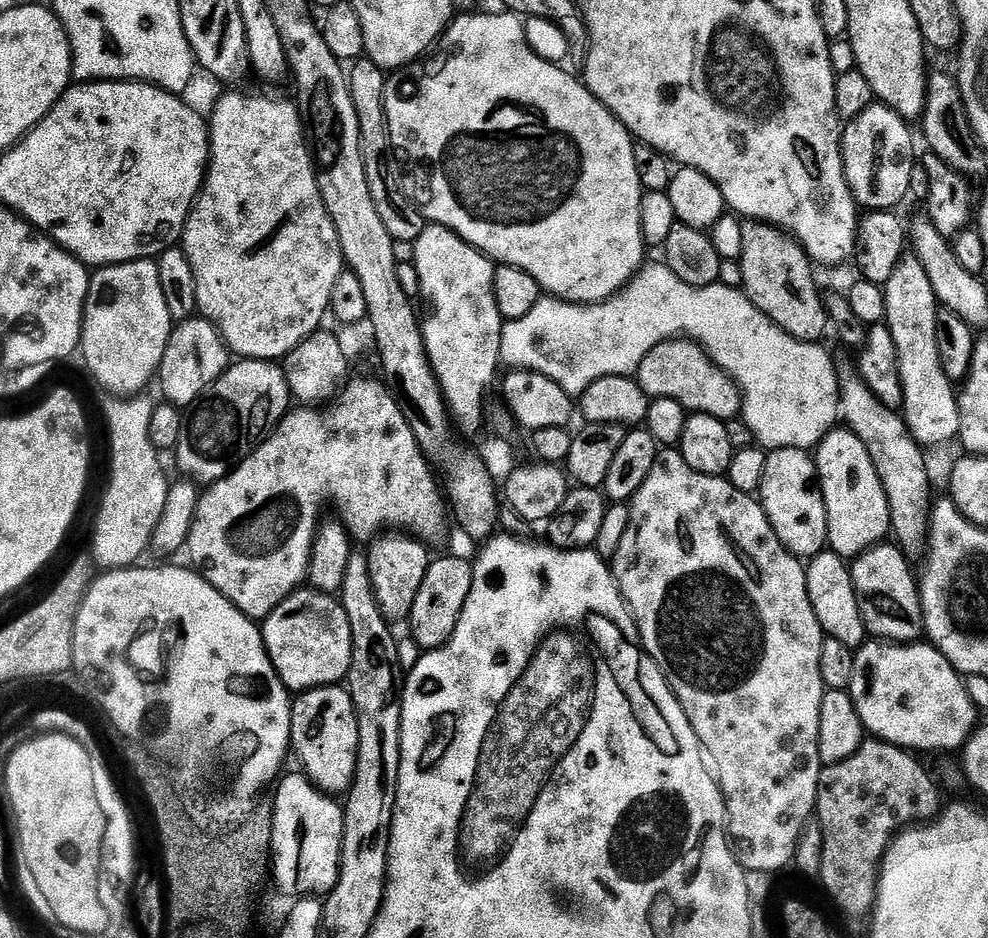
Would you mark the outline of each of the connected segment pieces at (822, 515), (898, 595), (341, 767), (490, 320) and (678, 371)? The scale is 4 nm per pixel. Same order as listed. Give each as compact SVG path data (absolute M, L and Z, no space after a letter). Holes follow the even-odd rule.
M777 448L767 457L758 500L772 528L782 537L781 544L797 558L817 556L828 543L828 515L817 480L816 461L805 449Z
M884 542L879 546L864 552L863 555L855 557L854 563L851 565L852 583L856 585L856 591L861 597L881 596L884 600L889 600L894 607L897 608L898 616L905 620L904 630L909 633L910 638L907 638L904 632L897 630L895 619L880 620L876 624L876 628L885 636L885 641L894 642L897 645L904 646L911 641L919 641L922 636L921 628L921 611L916 606L916 601L920 599L920 593L912 596L912 587L918 584L917 577L908 569L909 561L906 559L899 547L892 542Z
M332 686L318 691L305 691L295 697L292 705L292 744L294 756L300 759L299 766L306 773L308 779L324 794L332 792L347 793L352 787L356 777L357 744L359 742L360 724L357 720L356 707L352 703L352 696L347 687ZM318 698L323 701L314 710L314 704Z
M433 223L424 227L419 229L414 241L420 290L425 297L428 295L433 312L433 316L422 324L424 346L447 403L460 404L460 416L464 420L482 408L480 399L488 383L495 378L496 367L502 364L500 336L505 321L492 289L494 264L449 228Z
M669 338L660 344L640 364L634 373L640 389L649 398L670 398L689 413L713 416L725 422L731 416L741 415L742 393L731 376L720 371L712 363L707 352L699 344L687 338Z

